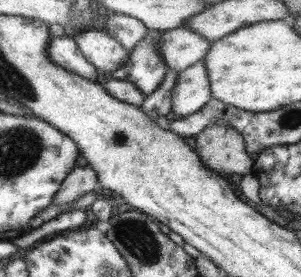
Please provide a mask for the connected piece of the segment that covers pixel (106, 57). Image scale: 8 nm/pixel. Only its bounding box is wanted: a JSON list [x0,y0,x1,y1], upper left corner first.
[74,31,132,71]

